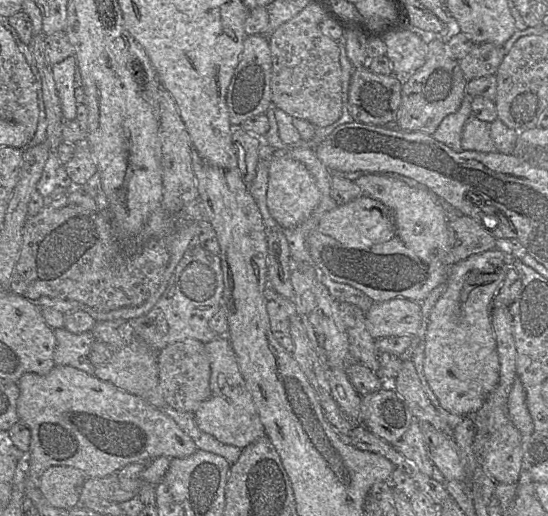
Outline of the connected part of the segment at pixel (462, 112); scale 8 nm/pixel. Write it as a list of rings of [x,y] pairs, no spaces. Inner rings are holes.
[[[465,95],[459,109],[446,116],[432,134],[432,137],[455,152],[462,152],[461,136],[465,123],[472,115],[471,102],[473,97]]]

